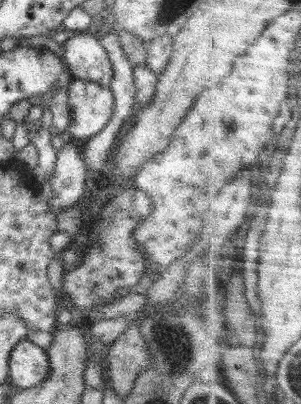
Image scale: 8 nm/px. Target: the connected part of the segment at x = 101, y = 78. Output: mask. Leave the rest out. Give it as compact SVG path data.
M90 31L63 42L63 57L71 75L83 81L94 81L102 86L111 83L114 71L106 49Z

